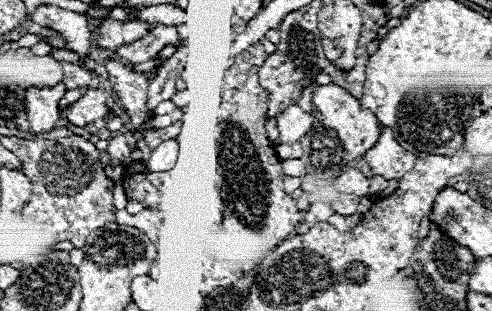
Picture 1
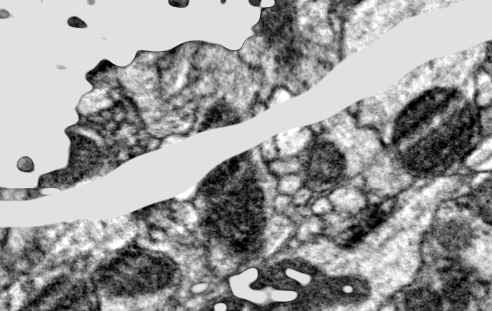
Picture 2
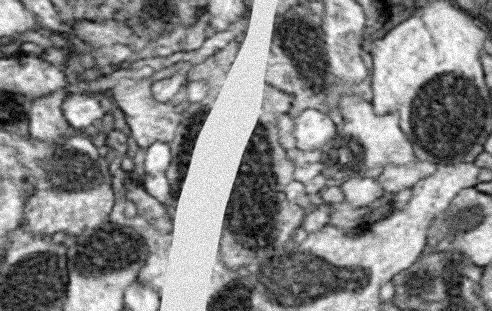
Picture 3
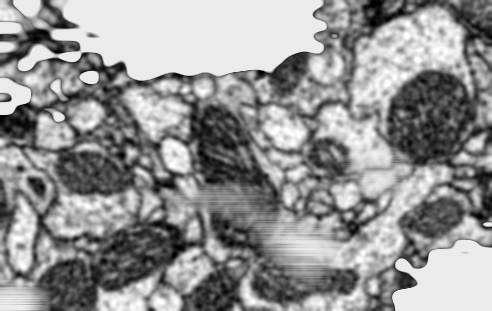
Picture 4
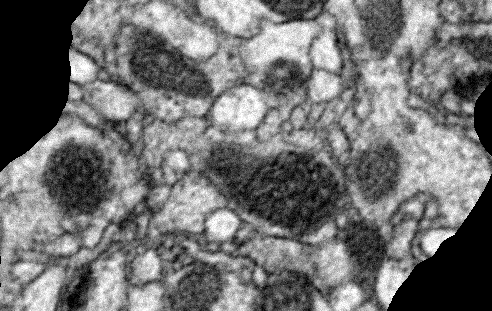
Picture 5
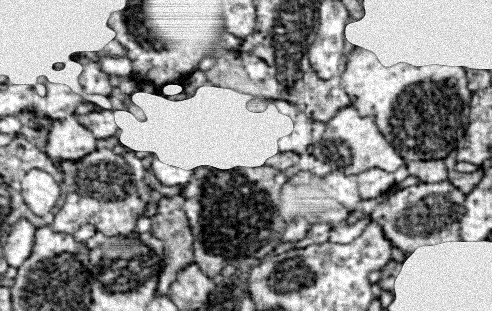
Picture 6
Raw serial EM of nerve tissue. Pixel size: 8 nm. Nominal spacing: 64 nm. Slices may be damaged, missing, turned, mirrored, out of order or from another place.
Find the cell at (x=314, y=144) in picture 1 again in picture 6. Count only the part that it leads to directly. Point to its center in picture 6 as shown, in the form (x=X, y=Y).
(x=352, y=144)

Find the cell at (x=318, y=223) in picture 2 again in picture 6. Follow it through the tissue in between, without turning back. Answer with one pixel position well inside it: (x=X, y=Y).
(x=298, y=229)

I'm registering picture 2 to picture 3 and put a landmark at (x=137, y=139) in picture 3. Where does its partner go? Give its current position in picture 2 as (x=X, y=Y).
(x=149, y=131)

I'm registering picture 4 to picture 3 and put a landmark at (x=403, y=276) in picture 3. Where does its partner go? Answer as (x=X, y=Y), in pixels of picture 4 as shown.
(x=390, y=274)

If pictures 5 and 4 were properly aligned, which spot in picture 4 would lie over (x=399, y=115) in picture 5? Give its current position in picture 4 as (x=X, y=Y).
(x=352, y=272)

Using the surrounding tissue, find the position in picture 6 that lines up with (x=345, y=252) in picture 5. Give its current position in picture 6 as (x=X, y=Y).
(x=204, y=288)

